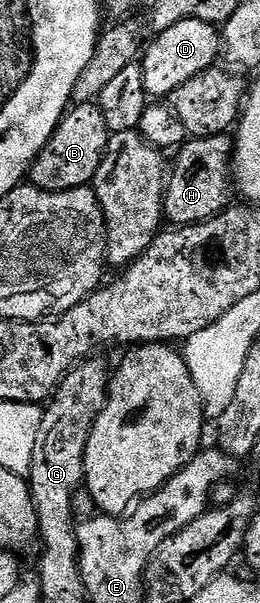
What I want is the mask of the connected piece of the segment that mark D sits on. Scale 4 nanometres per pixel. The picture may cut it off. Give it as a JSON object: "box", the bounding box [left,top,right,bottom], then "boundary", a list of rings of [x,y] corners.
{"box":[141,18,221,100],"boundary":[[[196,18],[181,20],[177,24],[173,24],[173,28],[160,31],[154,37],[155,39],[152,42],[150,39],[149,45],[142,55],[141,65],[145,72],[145,88],[147,89],[147,93],[155,100],[166,99],[177,88],[181,88],[181,84],[185,84],[185,80],[193,80],[193,76],[212,69],[218,63],[215,61],[218,60],[219,54],[221,58],[221,30],[213,22],[197,20]]]}

